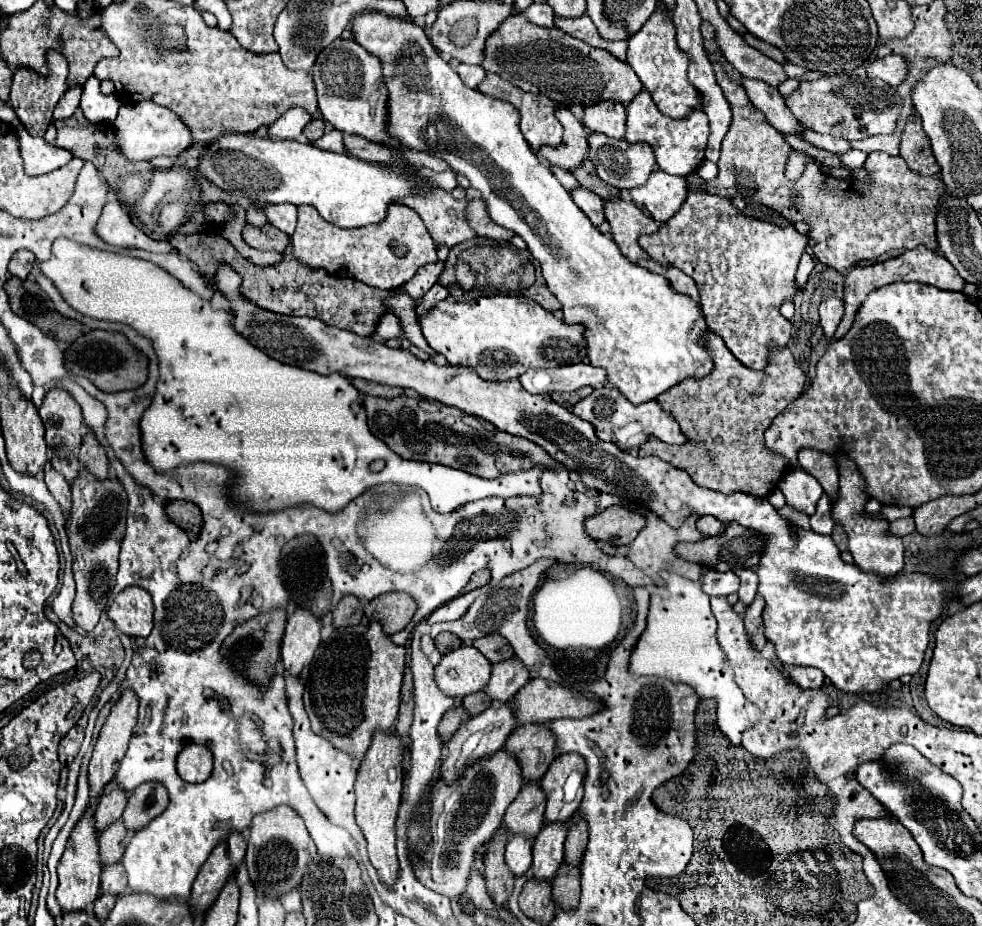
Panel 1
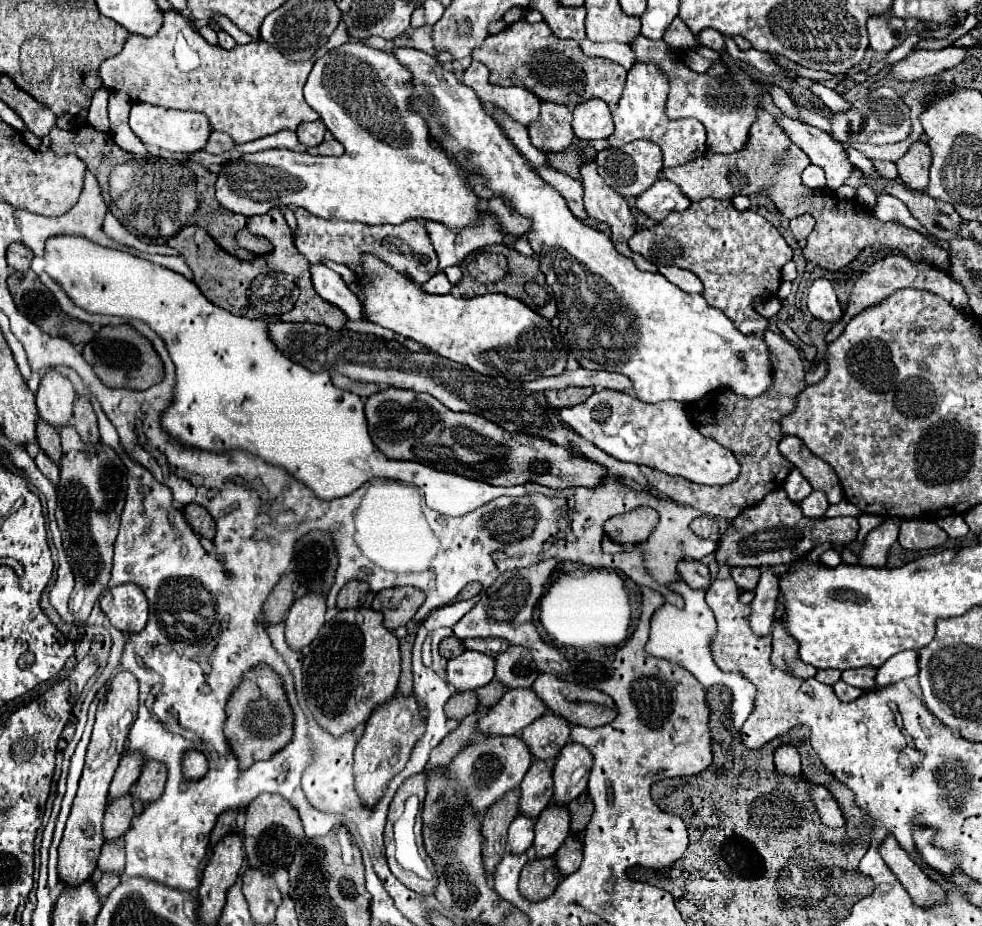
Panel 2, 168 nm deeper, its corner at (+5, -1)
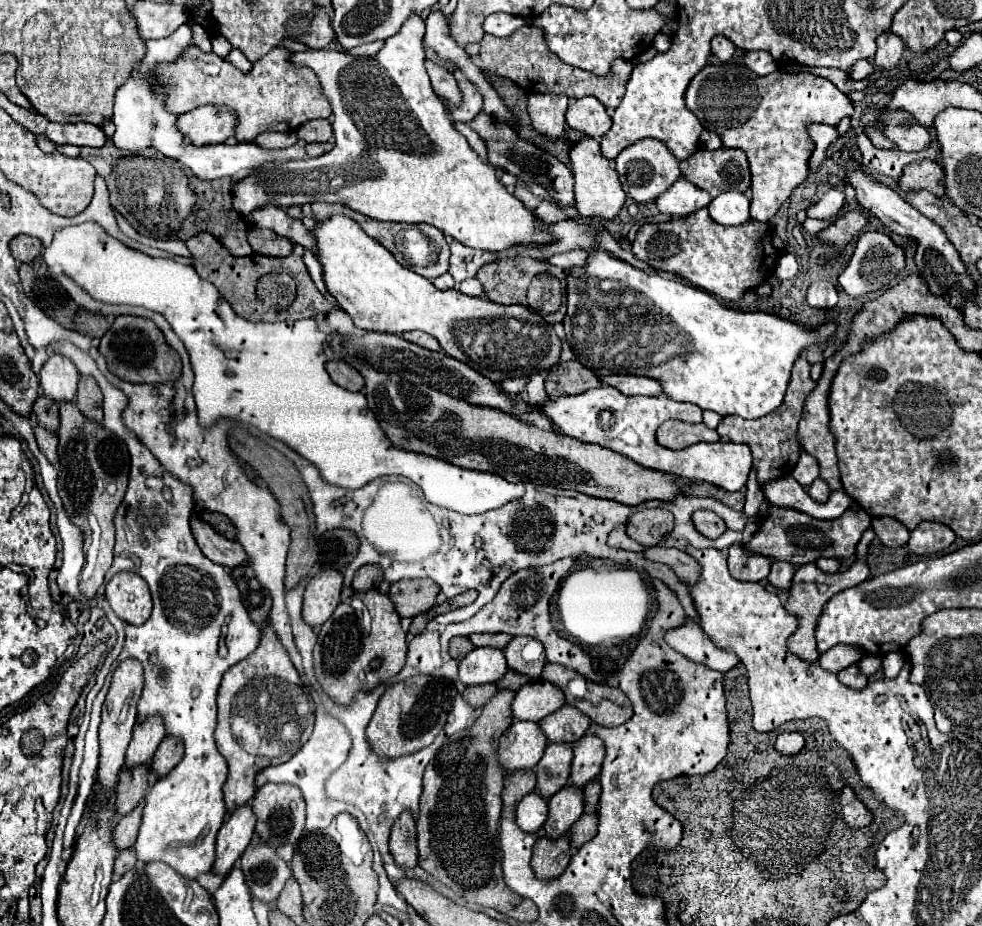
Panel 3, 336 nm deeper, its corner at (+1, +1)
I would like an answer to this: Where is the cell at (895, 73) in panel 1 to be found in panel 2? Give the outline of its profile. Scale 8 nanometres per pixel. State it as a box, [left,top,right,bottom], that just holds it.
[890,47,964,81]

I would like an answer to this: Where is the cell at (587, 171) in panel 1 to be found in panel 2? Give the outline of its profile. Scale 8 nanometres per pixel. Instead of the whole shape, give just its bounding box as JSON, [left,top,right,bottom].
[548,139,596,181]

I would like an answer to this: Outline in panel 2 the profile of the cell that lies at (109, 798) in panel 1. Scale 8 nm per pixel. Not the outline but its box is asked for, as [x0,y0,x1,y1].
[108,753,142,803]

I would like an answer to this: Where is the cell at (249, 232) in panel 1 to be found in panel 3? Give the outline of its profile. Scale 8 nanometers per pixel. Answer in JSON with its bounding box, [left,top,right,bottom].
[248,229,294,257]

